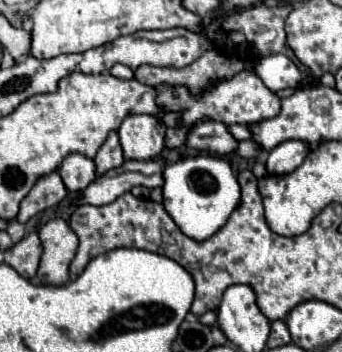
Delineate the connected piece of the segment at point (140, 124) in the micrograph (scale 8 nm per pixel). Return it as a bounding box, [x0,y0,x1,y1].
[118,114,166,160]

